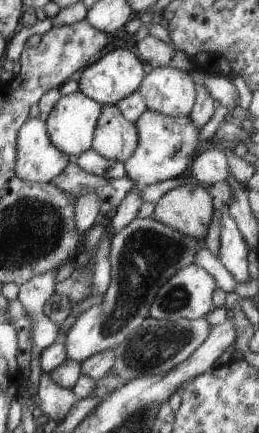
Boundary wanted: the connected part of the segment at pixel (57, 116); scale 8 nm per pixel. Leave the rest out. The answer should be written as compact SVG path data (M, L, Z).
M80 91L61 96L45 121L52 143L66 155L82 155L92 148L101 113L102 105Z

